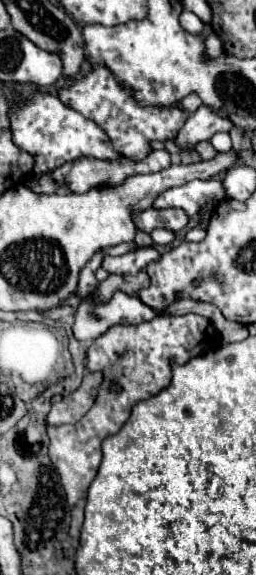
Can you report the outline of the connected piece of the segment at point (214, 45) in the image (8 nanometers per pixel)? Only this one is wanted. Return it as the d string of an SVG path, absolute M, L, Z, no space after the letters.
M211 34L211 36L207 38L205 48L207 48L207 56L209 56L209 58L215 58L215 56L223 54L223 42L221 42L221 38L219 38L217 34Z

